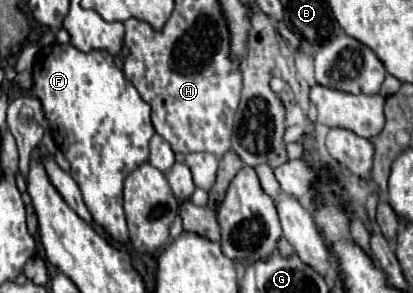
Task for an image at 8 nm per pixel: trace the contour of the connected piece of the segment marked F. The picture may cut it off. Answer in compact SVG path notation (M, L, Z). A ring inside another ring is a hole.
M59 42L49 44L35 56L33 92L41 100L57 148L71 162L71 176L77 182L94 222L109 232L112 241L122 245L128 243L128 228L123 214L123 180L149 158L149 140L155 134L151 126L151 106L143 102L135 86L125 78L123 70L115 66L109 52L93 50L85 54L71 44Z

